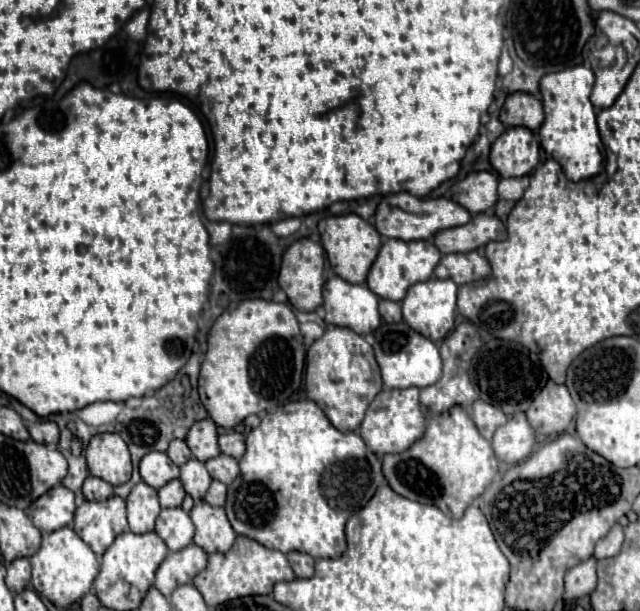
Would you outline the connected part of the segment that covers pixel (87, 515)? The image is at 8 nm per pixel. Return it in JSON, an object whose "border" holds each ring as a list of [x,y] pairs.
{"border":[[[112,496],[104,502],[84,502],[76,508],[74,532],[98,556],[102,556],[114,538],[126,530],[126,502],[120,496]]]}

